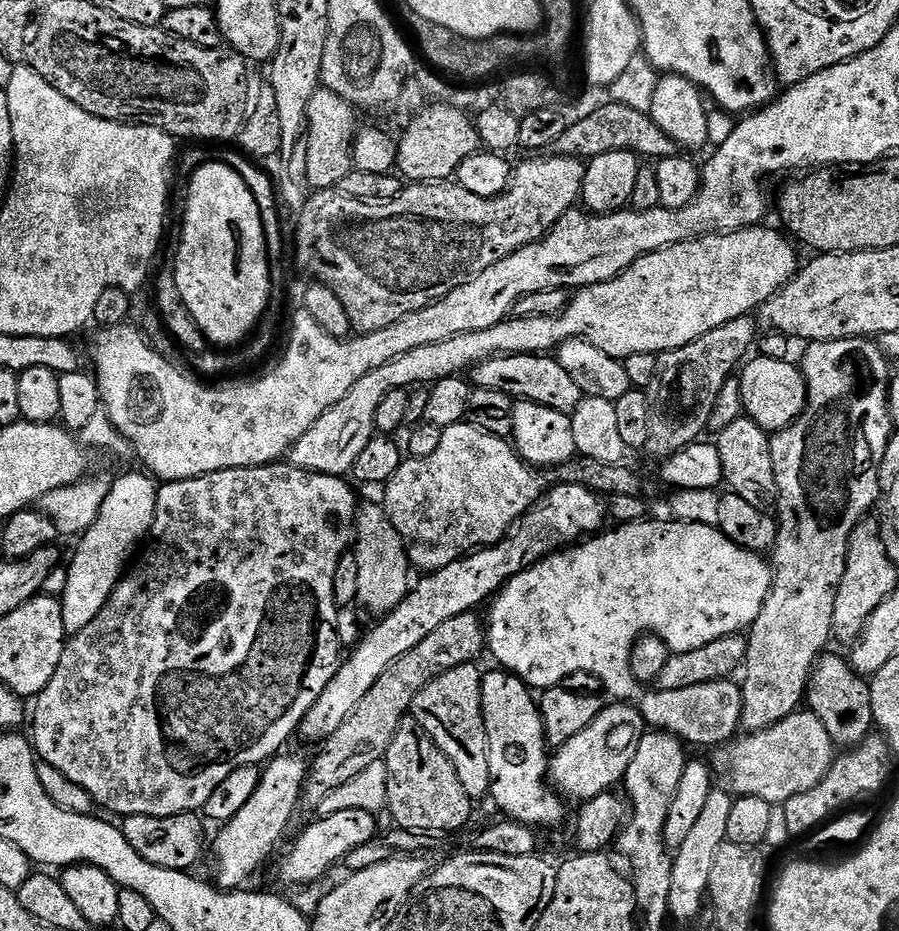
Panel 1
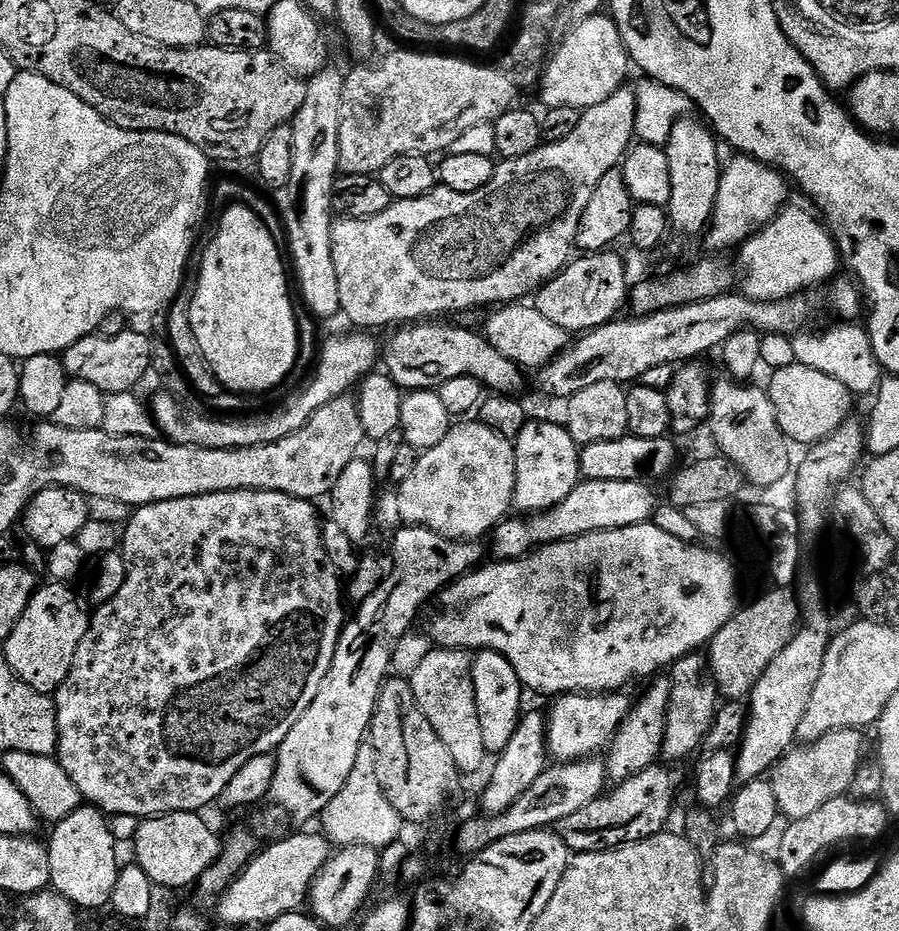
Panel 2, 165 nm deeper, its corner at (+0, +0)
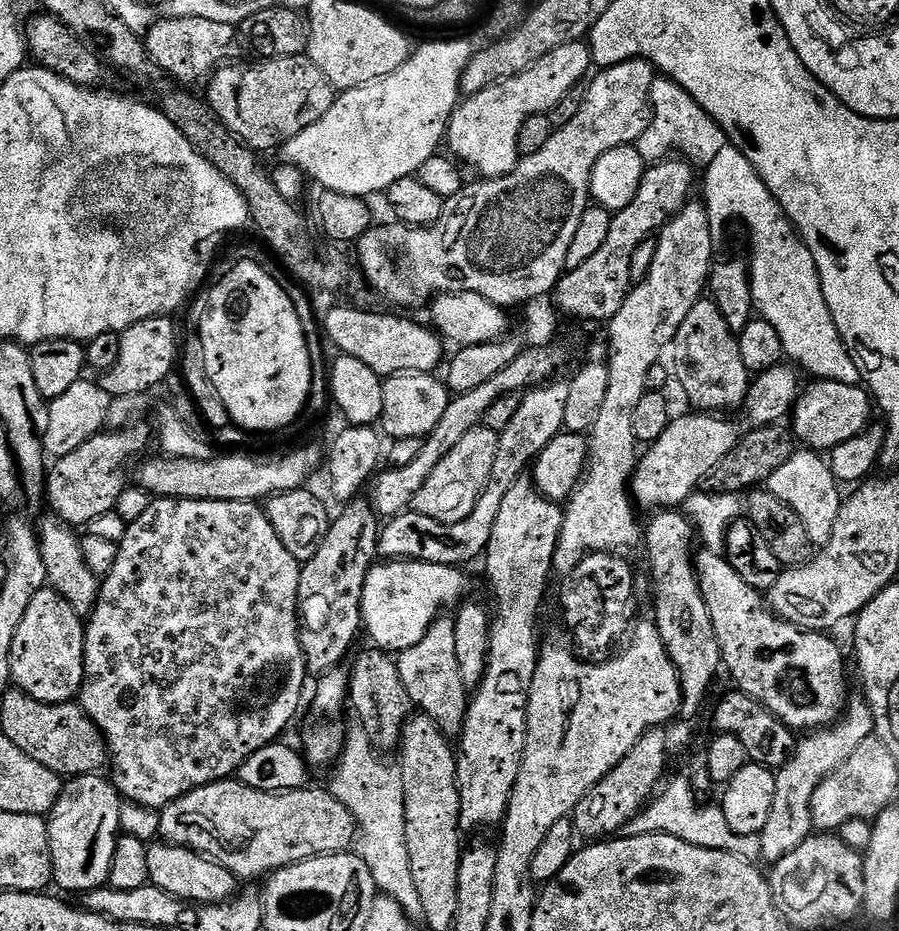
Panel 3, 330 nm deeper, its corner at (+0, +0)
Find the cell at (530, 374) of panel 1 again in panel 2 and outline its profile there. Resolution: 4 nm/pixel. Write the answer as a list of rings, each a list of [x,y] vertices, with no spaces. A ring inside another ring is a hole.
[[[412,322],[397,327],[388,345],[383,345],[383,367],[401,390],[432,390],[450,382],[450,378],[470,376],[493,393],[519,393],[525,375],[521,366],[499,353],[484,334],[456,324],[436,323],[440,322]]]

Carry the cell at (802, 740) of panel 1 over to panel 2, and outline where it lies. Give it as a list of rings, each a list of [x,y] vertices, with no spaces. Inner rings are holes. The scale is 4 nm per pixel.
[[[839,728],[803,746],[789,748],[770,773],[780,815],[787,816],[789,821],[800,820],[814,814],[814,810],[821,808],[826,801],[845,795],[862,763],[860,751],[864,748],[864,740],[860,736],[863,735],[855,728]]]

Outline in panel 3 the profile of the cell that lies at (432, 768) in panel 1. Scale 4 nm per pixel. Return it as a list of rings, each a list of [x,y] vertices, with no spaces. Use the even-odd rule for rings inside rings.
[[[368,646],[368,649],[350,664],[348,678],[348,700],[356,707],[359,727],[370,734],[370,742],[381,753],[399,749],[404,734],[404,723],[413,715],[414,705],[410,694],[402,686],[395,659],[383,648]]]

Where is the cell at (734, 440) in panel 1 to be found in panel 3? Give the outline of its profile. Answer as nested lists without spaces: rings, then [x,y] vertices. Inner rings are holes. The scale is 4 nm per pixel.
[[[701,298],[686,314],[686,322],[678,326],[678,334],[674,341],[676,348],[676,372],[674,368],[674,380],[680,383],[682,391],[688,395],[688,400],[693,404],[695,411],[700,414],[732,414],[735,408],[743,409],[748,398],[750,387],[750,374],[742,363],[742,350],[737,333],[726,326],[726,318],[722,318],[722,310],[711,298]]]

